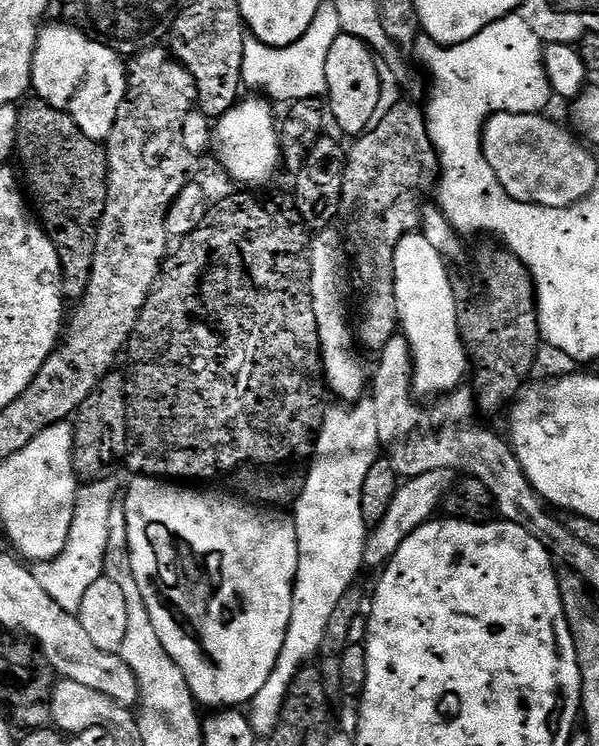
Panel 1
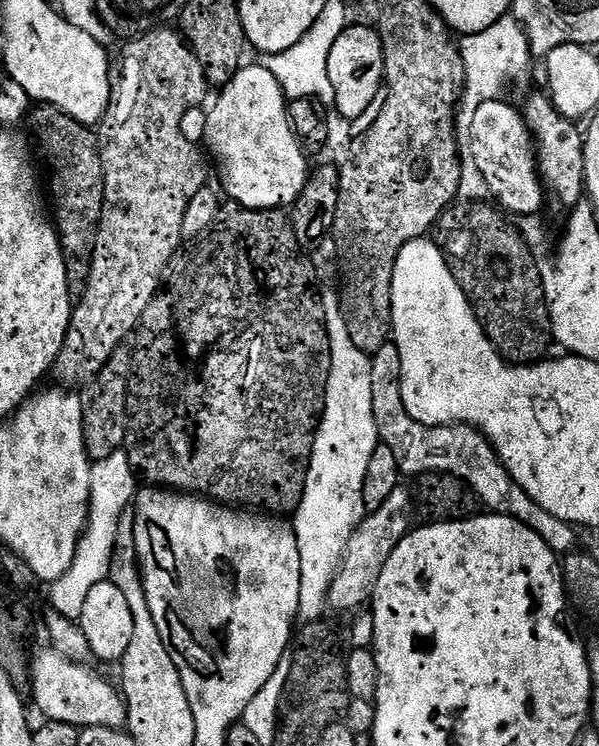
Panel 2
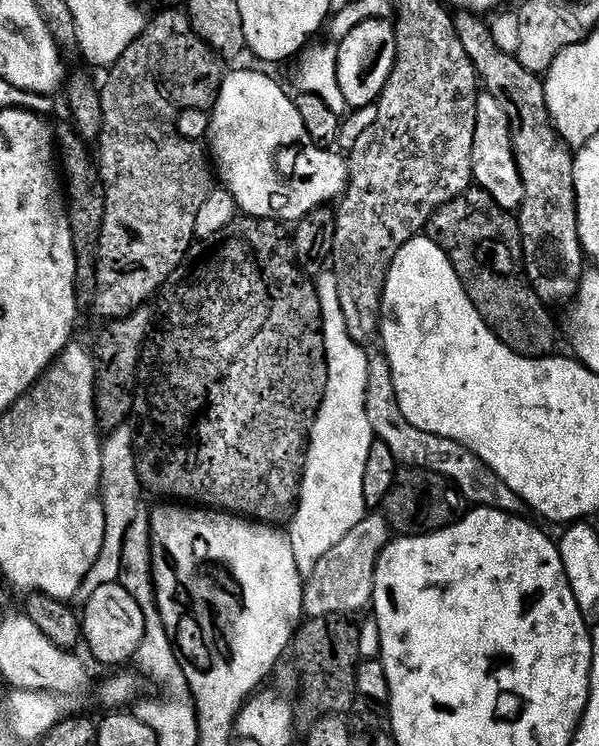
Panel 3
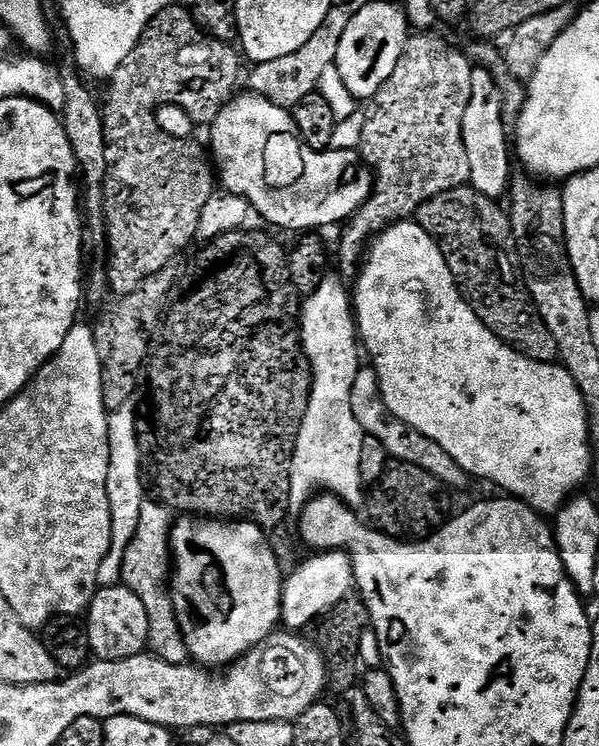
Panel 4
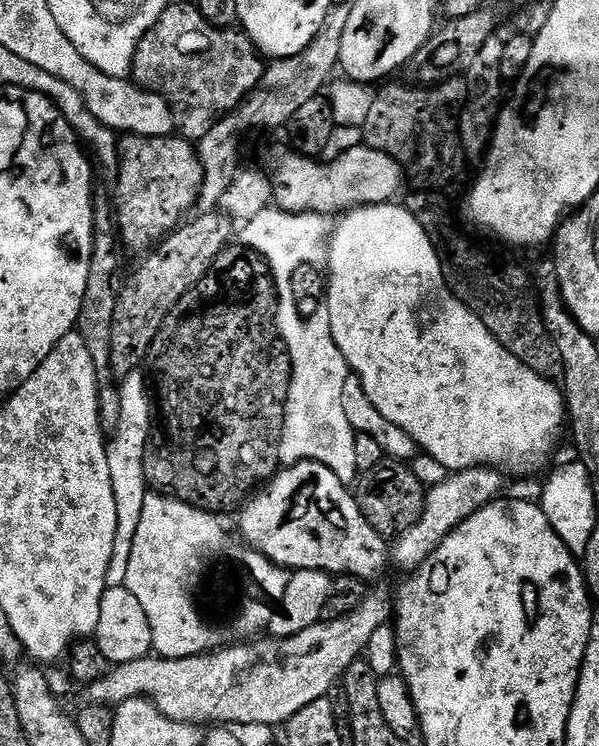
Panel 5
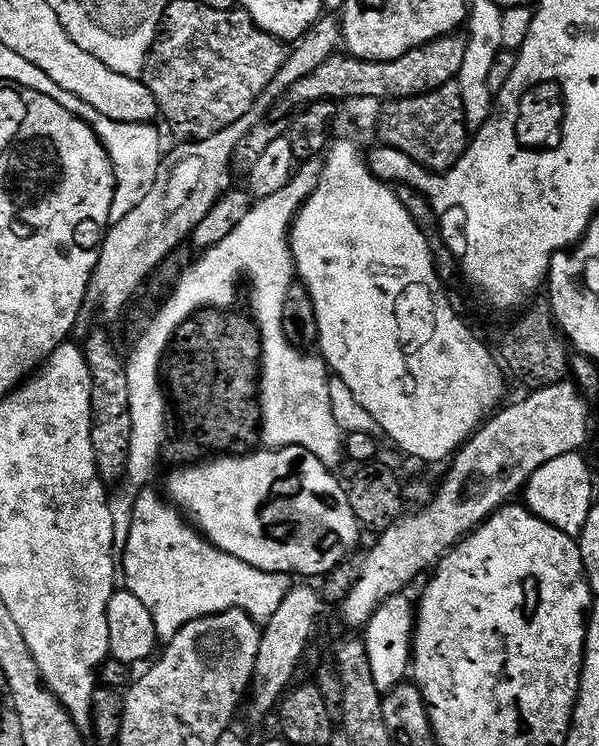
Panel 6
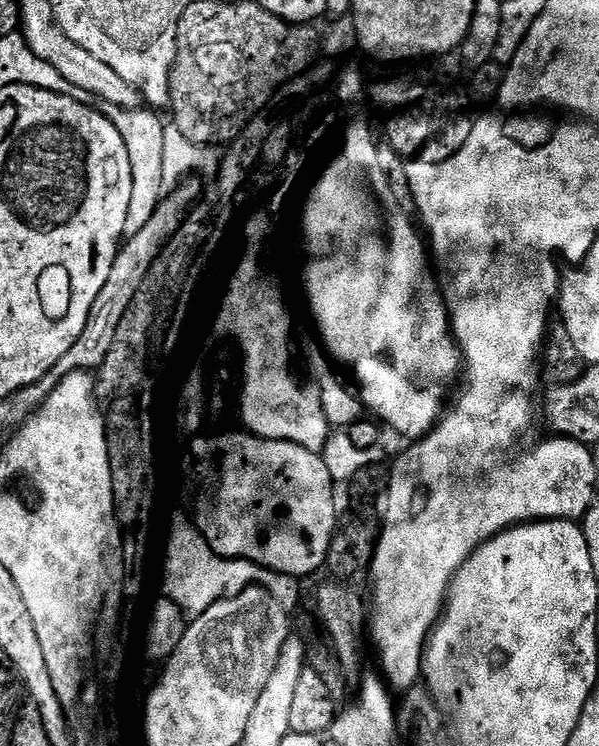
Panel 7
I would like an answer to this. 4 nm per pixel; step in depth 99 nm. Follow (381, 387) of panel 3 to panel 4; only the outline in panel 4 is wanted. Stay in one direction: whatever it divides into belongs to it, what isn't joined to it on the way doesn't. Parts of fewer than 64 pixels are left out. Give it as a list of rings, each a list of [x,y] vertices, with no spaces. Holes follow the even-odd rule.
[[[371,366],[361,367],[359,374],[354,378],[354,386],[350,390],[350,410],[354,410],[354,418],[358,418],[360,429],[365,434],[378,438],[378,442],[386,446],[393,461],[418,466],[449,489],[464,488],[470,483],[468,473],[464,472],[454,458],[450,458],[450,454],[446,454],[446,450],[442,450],[442,446],[438,446],[438,442],[434,442],[434,438],[426,438],[426,434],[414,430],[397,416],[389,416],[388,407],[380,393],[378,374]]]

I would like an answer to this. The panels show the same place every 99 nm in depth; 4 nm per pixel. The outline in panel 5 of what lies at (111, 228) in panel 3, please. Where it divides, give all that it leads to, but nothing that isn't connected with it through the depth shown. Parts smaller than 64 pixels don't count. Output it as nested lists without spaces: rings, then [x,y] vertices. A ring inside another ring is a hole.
[[[173,2],[162,14],[162,18],[158,18],[156,25],[140,39],[138,50],[134,54],[131,79],[148,92],[166,98],[175,116],[179,134],[162,138],[128,134],[119,141],[120,167],[115,173],[117,176],[114,211],[118,221],[118,236],[125,249],[128,247],[140,252],[139,254],[147,253],[168,233],[176,231],[181,221],[197,207],[204,181],[204,171],[197,145],[193,142],[204,138],[222,116],[235,111],[230,88],[237,92],[237,97],[247,96],[258,86],[265,67],[261,53],[257,52],[256,45],[244,31],[237,30],[235,27],[216,28],[210,22],[206,22],[206,18],[192,2],[188,4]]]

